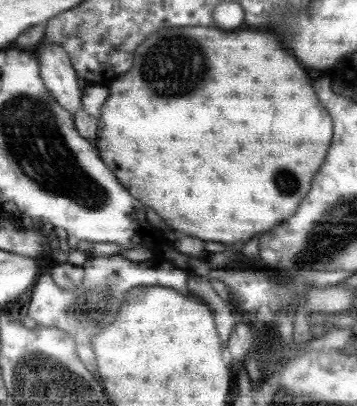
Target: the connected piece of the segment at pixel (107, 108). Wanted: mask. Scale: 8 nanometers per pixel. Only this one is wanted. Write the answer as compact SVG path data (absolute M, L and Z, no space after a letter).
M180 26L164 28L149 34L134 50L134 60L130 68L106 83L108 96L100 107L97 118L94 144L104 166L120 178L127 190L132 190L132 198L152 208L158 216L174 230L180 230L188 236L200 238L204 242L234 244L238 240L248 240L254 234L262 234L268 228L286 220L294 210L298 200L302 200L310 188L312 177L323 164L331 141L332 121L327 110L316 100L310 80L298 62L282 50L282 44L272 33L242 32L242 30L218 30L202 26Z

